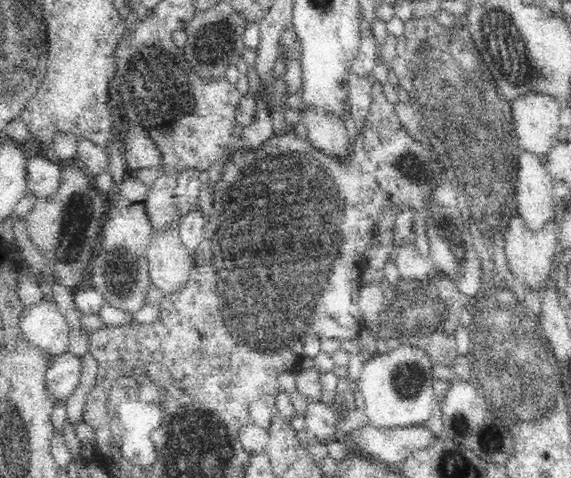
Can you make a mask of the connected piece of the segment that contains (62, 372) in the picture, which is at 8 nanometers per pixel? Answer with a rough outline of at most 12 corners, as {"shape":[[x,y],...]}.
{"shape":[[51,357],[45,386],[52,402],[67,401],[81,381],[81,358]]}

